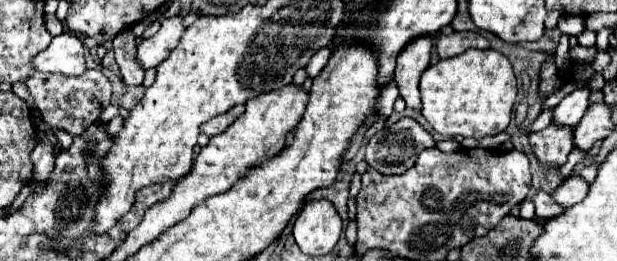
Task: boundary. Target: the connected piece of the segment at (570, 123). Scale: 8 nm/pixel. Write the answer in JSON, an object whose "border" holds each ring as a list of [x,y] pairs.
{"border":[[[576,89],[570,95],[566,95],[560,105],[556,105],[554,115],[552,115],[552,125],[556,127],[576,127],[588,109],[588,97],[590,89]]]}

